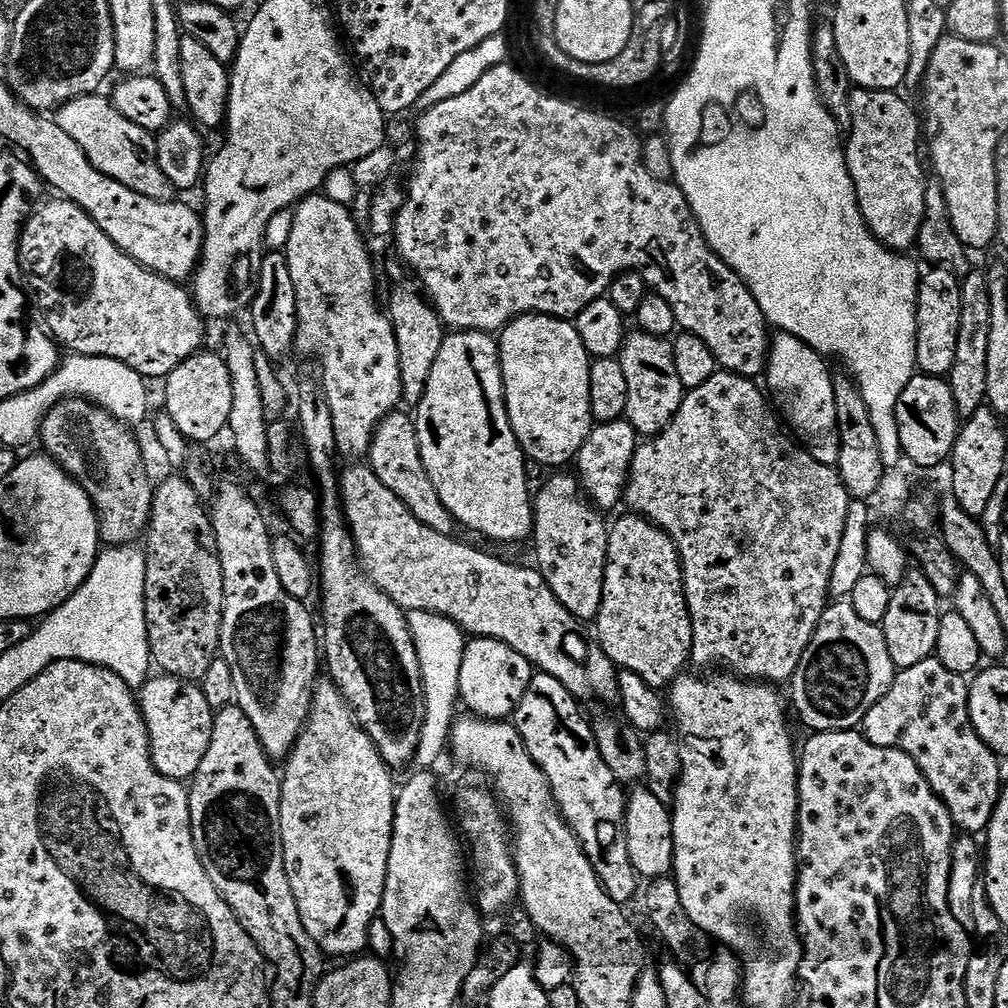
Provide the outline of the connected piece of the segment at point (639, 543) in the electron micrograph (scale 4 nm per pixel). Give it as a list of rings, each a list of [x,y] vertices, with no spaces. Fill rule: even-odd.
[[[627,514],[621,520],[611,521],[608,529],[608,561],[604,571],[604,593],[602,594],[602,606],[594,621],[596,632],[600,635],[600,648],[617,664],[617,669],[638,674],[646,683],[657,690],[664,690],[671,685],[677,676],[685,671],[684,663],[689,663],[692,655],[692,619],[688,603],[684,597],[684,568],[680,565],[680,552],[676,544],[671,540],[657,524],[651,524],[643,516]]]

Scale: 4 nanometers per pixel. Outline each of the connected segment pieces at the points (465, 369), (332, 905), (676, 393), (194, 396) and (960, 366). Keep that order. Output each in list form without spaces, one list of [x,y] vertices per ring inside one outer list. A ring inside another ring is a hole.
[[[452,330],[447,333],[442,342],[442,350],[438,350],[438,358],[434,361],[434,370],[430,370],[430,382],[426,382],[426,394],[422,394],[419,404],[414,408],[416,422],[416,437],[422,454],[422,462],[426,474],[430,474],[430,482],[434,482],[434,490],[438,490],[438,498],[446,506],[453,521],[457,525],[465,524],[472,532],[485,536],[488,540],[497,540],[500,544],[516,544],[533,535],[534,532],[534,496],[528,493],[528,468],[524,451],[516,441],[514,430],[510,426],[510,418],[504,401],[504,379],[500,369],[500,350],[497,341],[487,332],[461,332]]]
[[[328,678],[317,683],[312,717],[283,768],[280,782],[282,850],[286,878],[290,878],[290,890],[294,890],[294,902],[298,902],[302,926],[306,926],[310,938],[314,938],[325,957],[355,958],[369,947],[368,931],[382,912],[398,795],[397,789],[392,789],[393,769],[380,757],[376,744],[352,715],[339,686]]]
[[[639,330],[633,333],[633,336],[632,333],[625,335],[624,347],[620,349],[618,357],[622,370],[626,373],[626,386],[630,386],[623,419],[628,420],[630,426],[634,426],[637,437],[651,438],[666,430],[666,426],[670,426],[682,406],[686,390],[674,366],[672,340]]]
[[[201,350],[186,362],[179,364],[167,376],[166,404],[163,411],[174,420],[174,424],[185,439],[194,444],[208,444],[228,428],[231,403],[230,371],[223,355]]]
[[[969,271],[963,277],[960,285],[962,294],[962,322],[958,326],[958,350],[954,350],[954,366],[948,371],[947,382],[950,390],[954,394],[954,406],[962,418],[967,418],[986,404],[986,357],[990,347],[990,286],[988,285],[990,276],[986,271]]]

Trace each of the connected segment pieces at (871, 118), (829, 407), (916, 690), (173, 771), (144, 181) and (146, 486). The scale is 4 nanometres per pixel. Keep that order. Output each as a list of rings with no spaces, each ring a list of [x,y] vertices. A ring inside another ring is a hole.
[[[853,87],[850,94],[852,123],[846,132],[846,155],[850,178],[862,210],[866,226],[893,252],[907,253],[916,248],[916,236],[924,217],[924,198],[927,188],[924,164],[920,161],[920,120],[916,112],[900,97],[899,91]]]
[[[777,331],[771,337],[766,369],[767,391],[782,416],[784,411],[783,419],[786,424],[788,419],[787,427],[794,433],[795,439],[807,448],[815,460],[835,466],[840,453],[840,431],[834,414],[834,372],[828,369],[828,364],[825,357],[794,334]]]
[[[935,658],[918,662],[918,666],[901,668],[887,694],[874,702],[870,714],[866,714],[862,734],[874,746],[897,748],[910,754],[910,758],[914,758],[922,770],[926,782],[930,782],[934,794],[948,807],[953,825],[964,834],[984,834],[1000,801],[1002,760],[990,750],[990,746],[986,746],[986,742],[982,742],[982,738],[978,738],[974,722],[970,722],[968,685],[965,677],[946,670],[946,666]]]
[[[153,675],[138,692],[140,712],[148,727],[152,761],[163,776],[181,782],[191,781],[212,737],[214,709],[206,702],[199,683],[180,680],[177,676]]]
[[[104,94],[78,96],[68,100],[55,109],[54,119],[86,154],[86,158],[102,174],[122,182],[122,186],[130,186],[138,194],[155,200],[171,200],[174,196],[172,183],[162,174],[156,161],[156,136],[142,126],[134,126],[130,118],[122,118]]]
[[[63,400],[62,403],[54,405],[46,414],[46,418],[40,424],[39,443],[44,443],[43,451],[51,456],[53,460],[59,464],[60,468],[72,480],[77,480],[82,486],[82,490],[86,490],[86,494],[90,498],[90,502],[96,511],[96,518],[100,523],[100,538],[105,545],[108,546],[132,546],[137,543],[136,540],[145,535],[148,522],[152,519],[152,494],[154,491],[154,483],[147,476],[146,466],[143,465],[142,450],[140,449],[140,441],[137,433],[129,425],[124,424],[121,420],[116,420],[110,415],[105,408],[99,408],[96,404],[92,404],[88,400]]]

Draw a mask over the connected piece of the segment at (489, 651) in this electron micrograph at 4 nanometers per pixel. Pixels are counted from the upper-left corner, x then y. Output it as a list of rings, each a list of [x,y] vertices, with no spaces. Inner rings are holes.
[[[485,636],[469,639],[462,654],[462,674],[458,674],[463,707],[468,707],[467,711],[481,720],[507,721],[522,702],[533,675],[529,660],[510,645]]]

